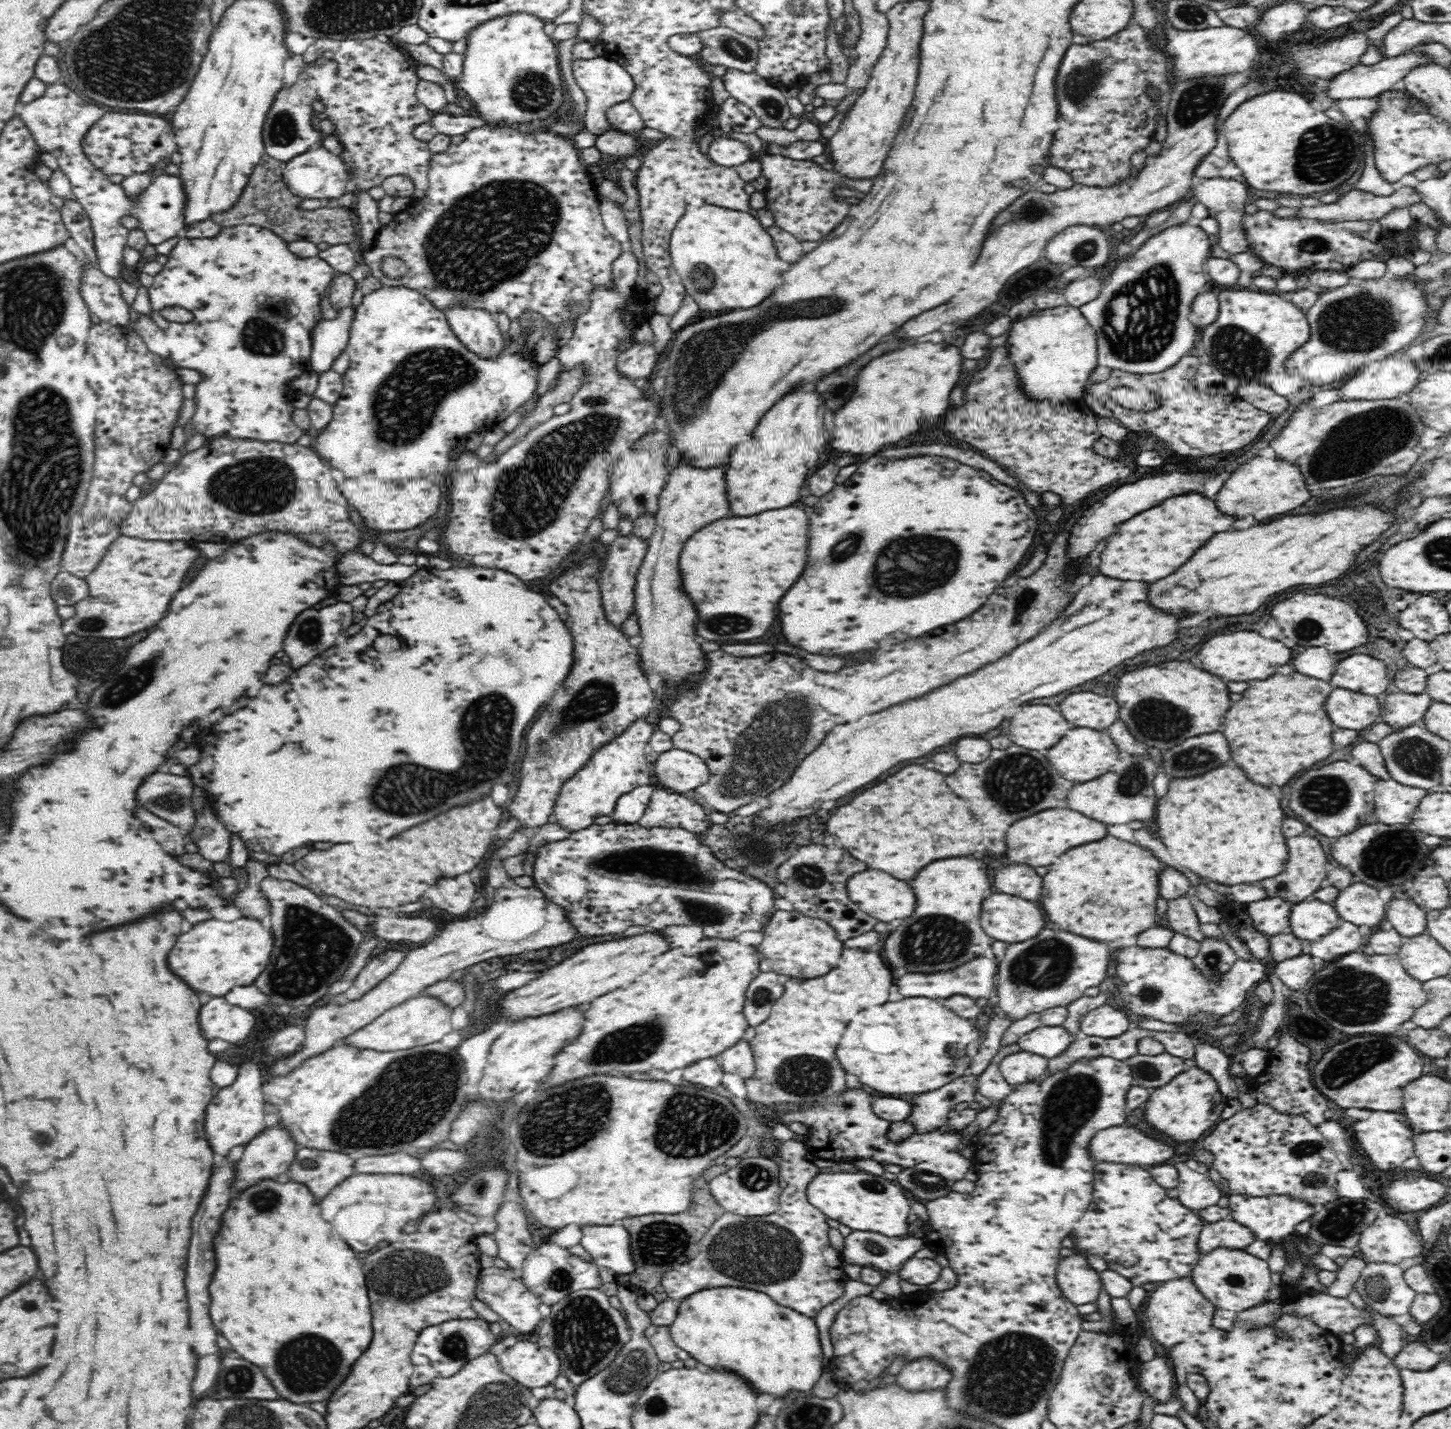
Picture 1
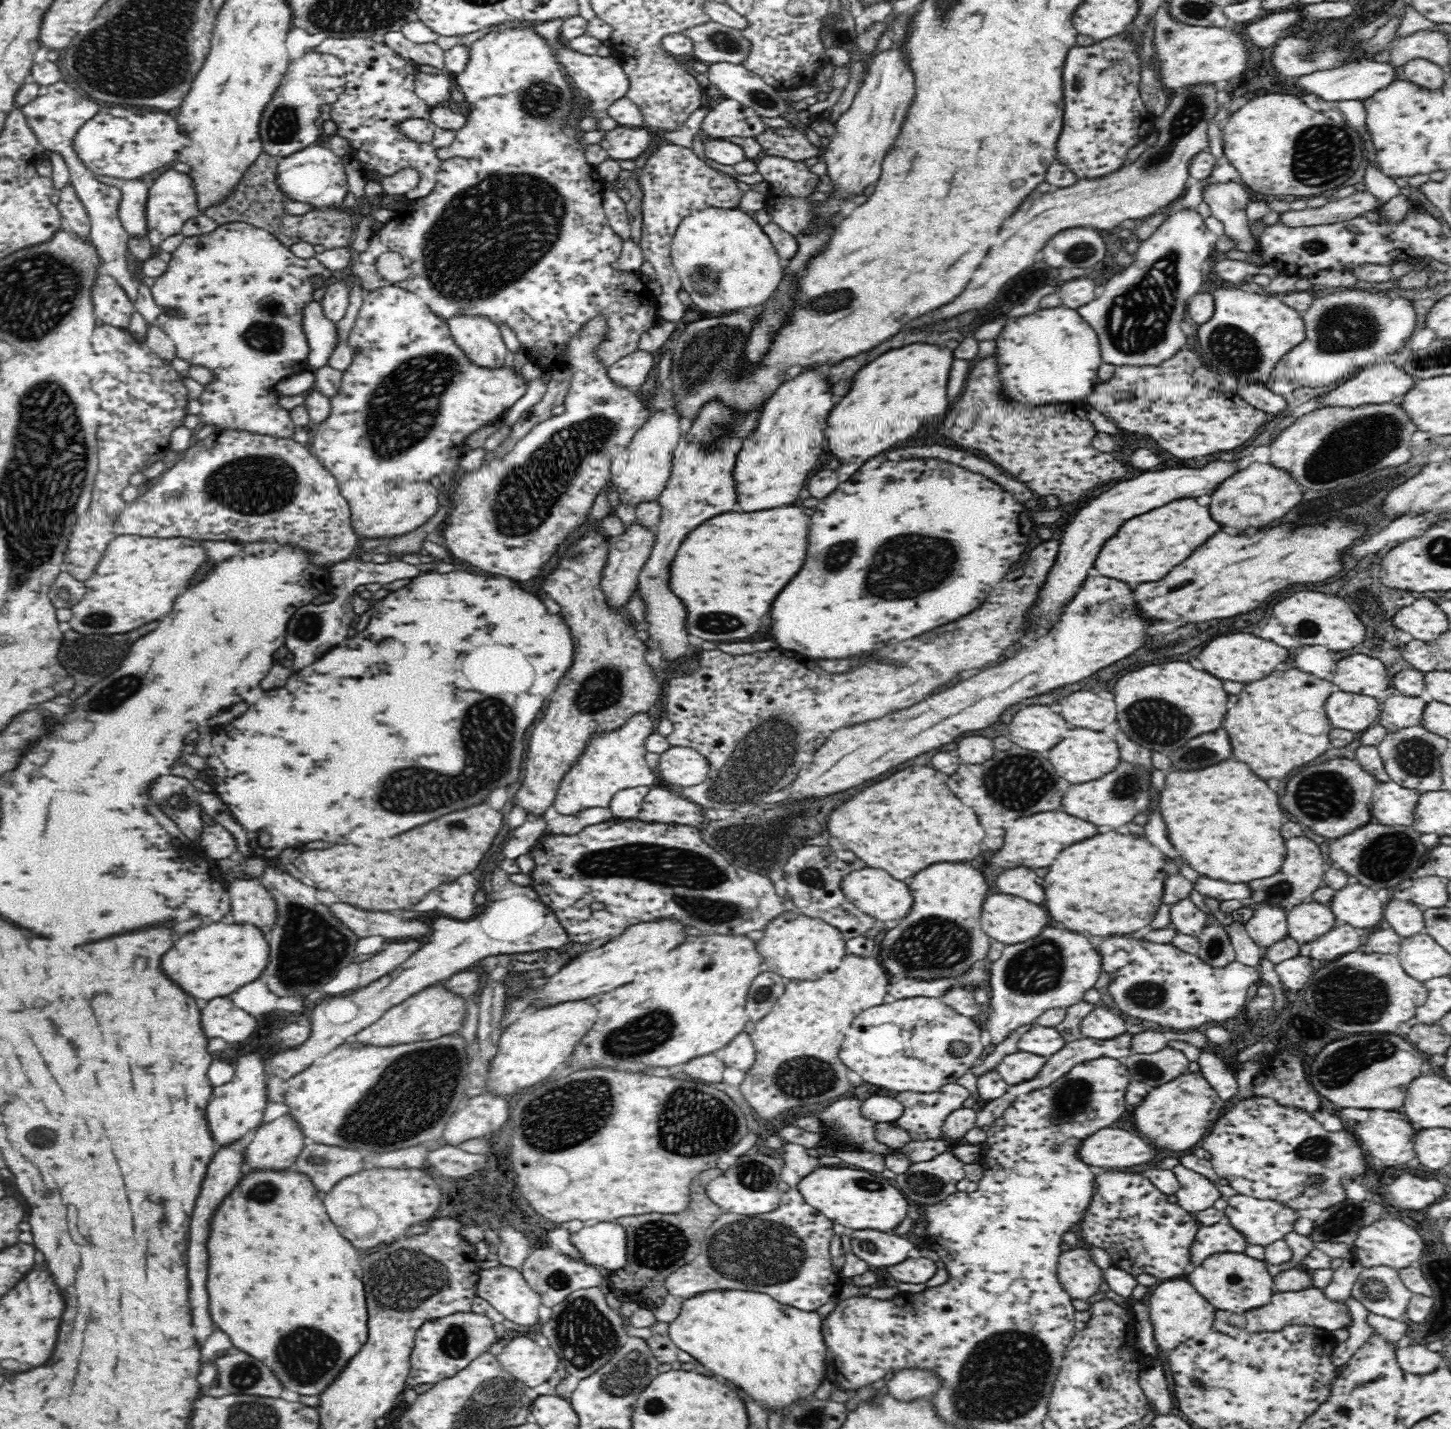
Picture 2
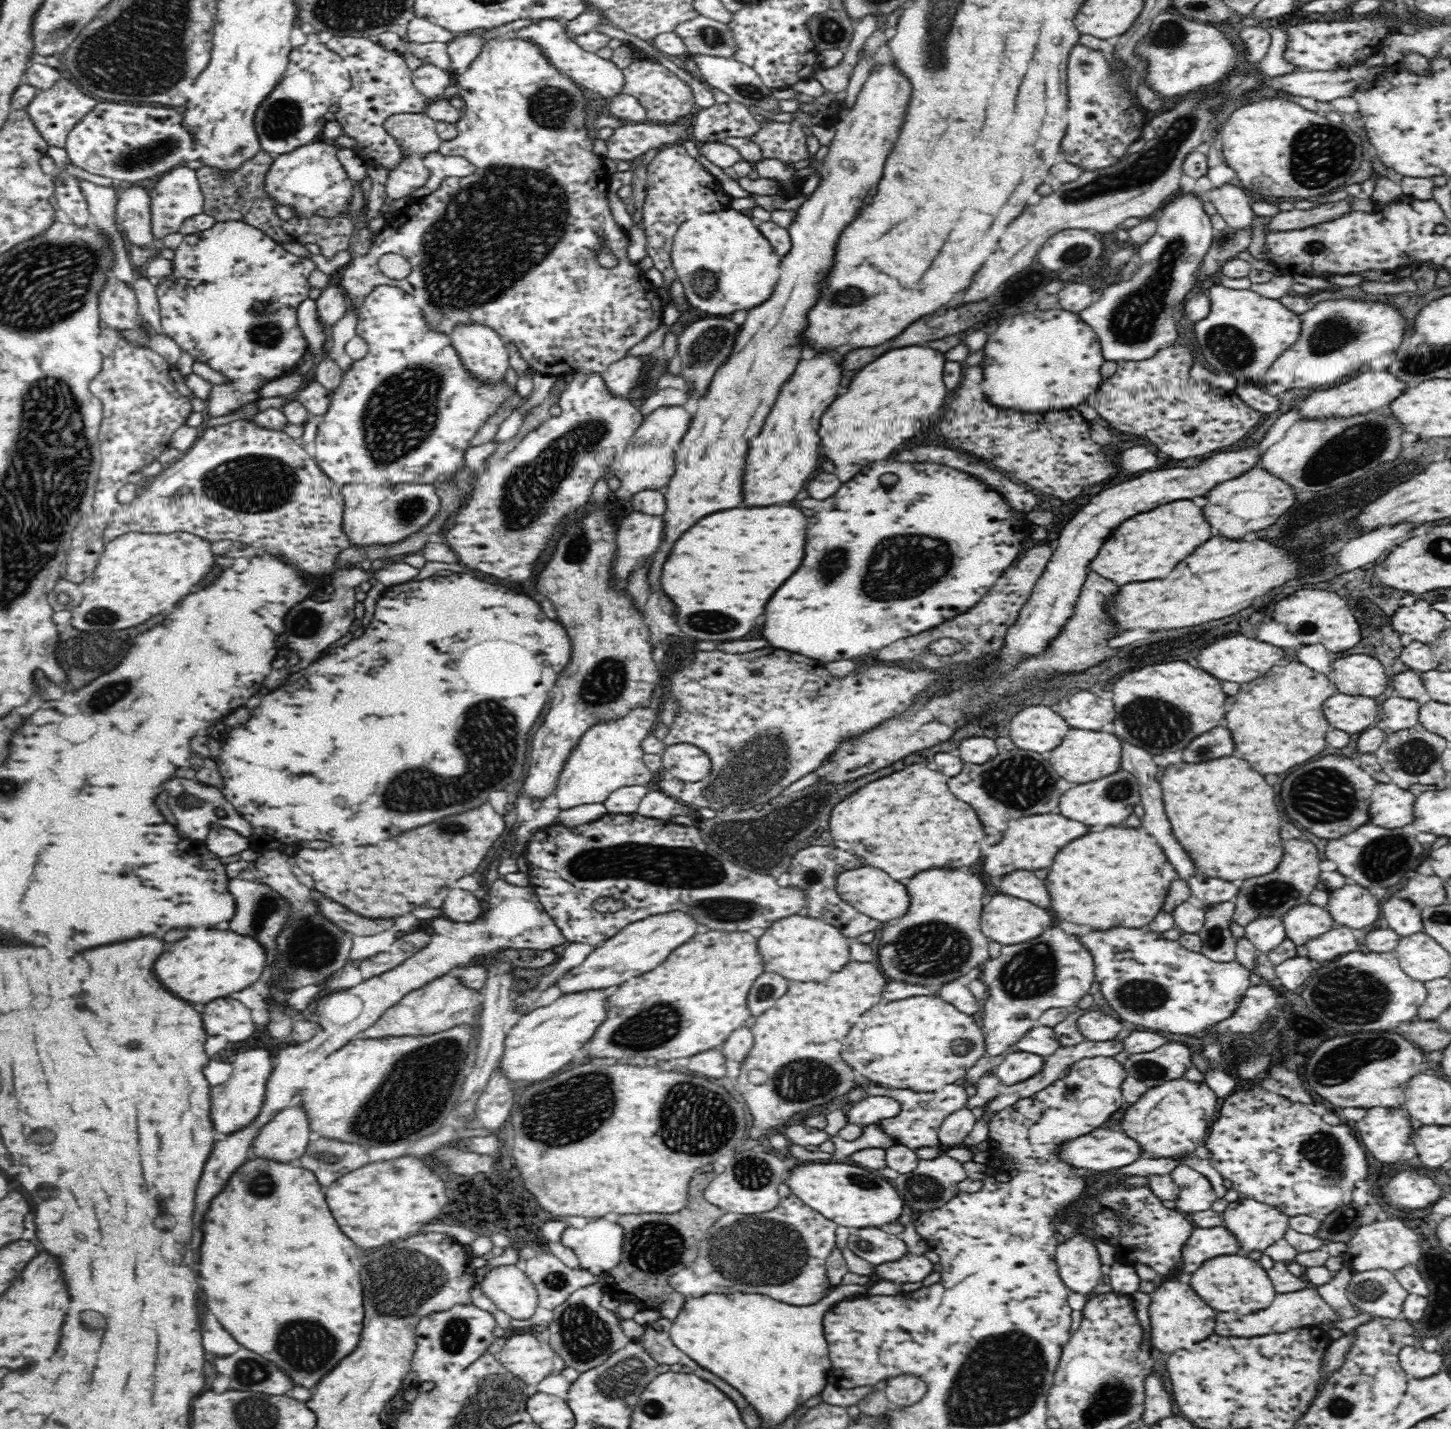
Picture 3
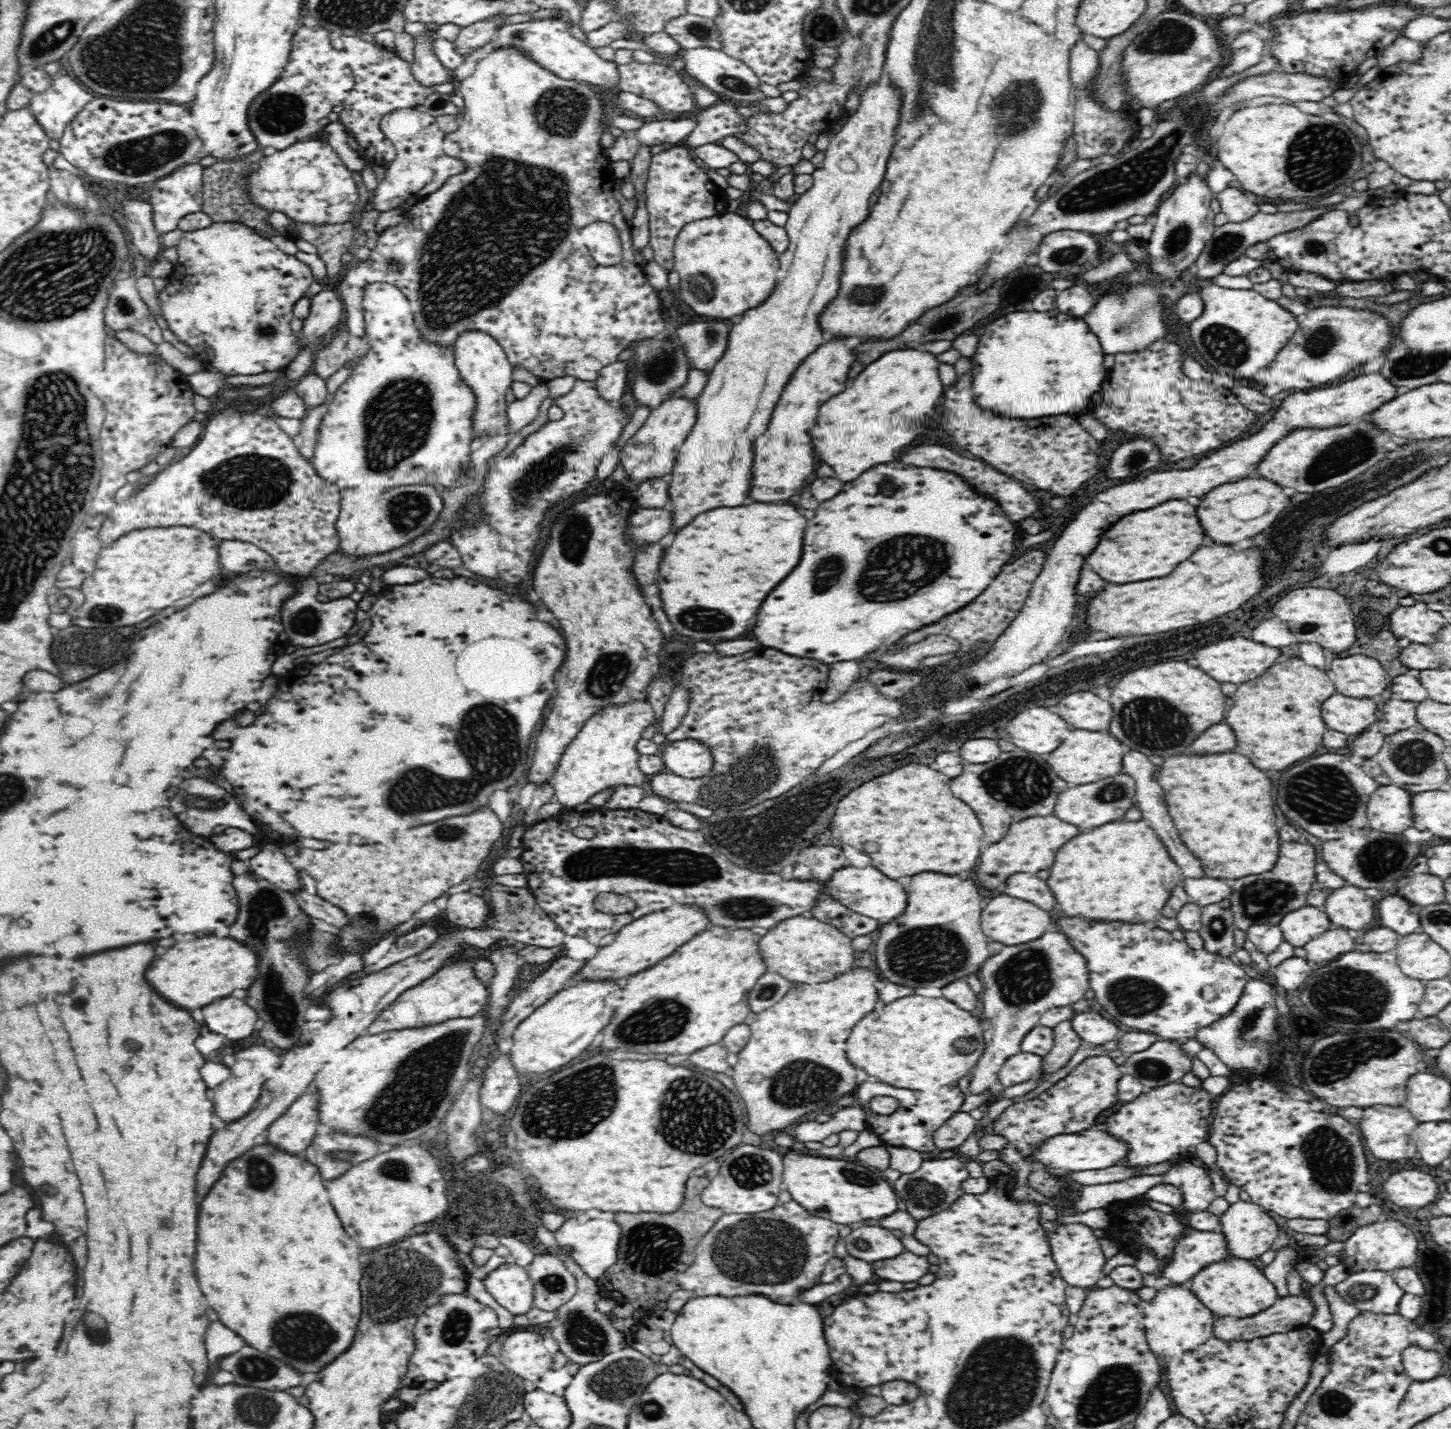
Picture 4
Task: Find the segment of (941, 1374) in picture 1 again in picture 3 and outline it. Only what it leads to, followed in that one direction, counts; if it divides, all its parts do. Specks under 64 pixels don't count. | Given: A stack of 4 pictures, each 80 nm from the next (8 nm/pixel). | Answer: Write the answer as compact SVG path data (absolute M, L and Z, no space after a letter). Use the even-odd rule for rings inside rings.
M895 1376L886 1380L884 1394L892 1406L910 1406L926 1394L926 1383L916 1376Z

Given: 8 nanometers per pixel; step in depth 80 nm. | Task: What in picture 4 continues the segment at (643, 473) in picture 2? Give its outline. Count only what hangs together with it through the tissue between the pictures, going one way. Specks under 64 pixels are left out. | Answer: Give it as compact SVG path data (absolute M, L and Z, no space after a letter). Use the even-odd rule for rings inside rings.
M670 397L667 401L650 410L649 416L642 427L627 441L621 452L621 465L626 474L641 483L648 478L658 478L659 475L670 476L676 462L677 445L683 444L690 434L697 419L697 398Z

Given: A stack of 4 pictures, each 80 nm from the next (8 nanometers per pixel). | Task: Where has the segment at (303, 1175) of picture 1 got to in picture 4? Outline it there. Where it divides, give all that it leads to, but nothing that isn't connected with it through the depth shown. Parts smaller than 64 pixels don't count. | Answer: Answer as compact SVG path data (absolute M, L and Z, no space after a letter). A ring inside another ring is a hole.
M335 1130L316 1135L304 1156L319 1168L324 1180L330 1180L344 1174L354 1164L376 1156L379 1145L375 1138Z

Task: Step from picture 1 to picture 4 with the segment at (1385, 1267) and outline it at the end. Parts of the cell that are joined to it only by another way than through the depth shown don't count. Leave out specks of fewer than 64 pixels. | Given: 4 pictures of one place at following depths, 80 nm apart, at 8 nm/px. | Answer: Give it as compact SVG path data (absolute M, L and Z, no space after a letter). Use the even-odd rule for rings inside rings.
M1364 1270L1360 1272L1350 1273L1343 1282L1336 1284L1335 1292L1352 1306L1353 1310L1375 1312L1378 1314L1394 1314L1398 1303L1405 1294L1393 1280L1388 1271Z

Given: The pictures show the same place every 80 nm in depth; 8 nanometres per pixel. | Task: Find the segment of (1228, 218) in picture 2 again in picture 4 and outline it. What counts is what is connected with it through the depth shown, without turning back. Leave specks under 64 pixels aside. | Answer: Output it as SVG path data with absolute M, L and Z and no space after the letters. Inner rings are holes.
M1228 187L1223 191L1216 191L1215 197L1220 202L1221 212L1228 216L1230 222L1248 220L1260 211L1260 204L1256 203L1254 196L1242 189Z

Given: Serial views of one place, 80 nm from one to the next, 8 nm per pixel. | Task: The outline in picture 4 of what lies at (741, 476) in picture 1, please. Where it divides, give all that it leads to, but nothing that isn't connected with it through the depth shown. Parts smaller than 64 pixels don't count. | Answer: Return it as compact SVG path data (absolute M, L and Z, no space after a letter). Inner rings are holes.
M834 336L832 338L827 338L812 354L809 354L799 365L798 368L794 371L794 374L790 377L790 380L786 383L784 387L784 391L778 399L776 406L773 410L768 428L766 432L763 432L760 436L757 436L754 439L754 478L752 478L752 486L754 486L754 490L750 490L750 496L754 498L754 500L760 500L760 502L776 502L776 500L786 500L786 498L790 498L790 496L794 496L796 494L796 490L800 490L802 488L802 484L808 480L808 476L812 476L812 472L814 472L814 452L812 452L812 443L810 443L810 435L808 432L810 428L816 424L816 418L818 418L818 408L822 406L828 400L828 398L832 398L834 394L840 394L840 392L844 392L846 390L846 378L848 378L848 372L850 372L850 367L857 362L857 352L855 352L855 348L848 347L846 342L848 342L850 336Z

